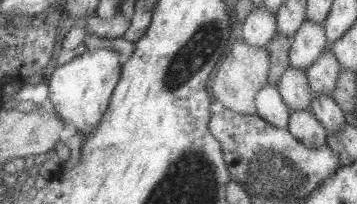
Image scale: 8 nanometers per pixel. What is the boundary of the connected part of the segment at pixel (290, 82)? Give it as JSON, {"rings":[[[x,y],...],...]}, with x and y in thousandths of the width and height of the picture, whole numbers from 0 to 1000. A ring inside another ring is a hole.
{"rings":[[[810,328],[790,363],[776,422],[790,485],[818,549],[840,544],[840,534],[874,539],[874,475],[882,456],[866,422],[854,343]]]}

